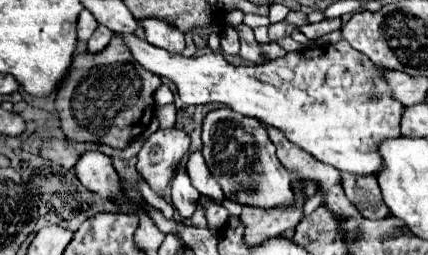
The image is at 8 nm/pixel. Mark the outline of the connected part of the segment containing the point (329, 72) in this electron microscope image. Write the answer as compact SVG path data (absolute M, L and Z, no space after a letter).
M222 20L209 36L208 45L211 52L195 58L185 58L181 54L171 54L167 50L155 48L153 44L141 40L135 34L123 34L123 38L129 44L133 58L145 70L151 70L157 76L165 76L177 84L177 92L187 106L211 104L211 102L225 104L243 116L253 116L261 124L281 130L289 138L289 142L297 144L299 148L313 154L317 160L335 166L341 172L357 176L369 176L369 174L377 176L377 170L383 168L379 142L401 136L401 116L403 116L403 104L391 98L391 88L387 86L387 82L383 82L383 70L387 68L375 66L365 54L357 52L347 40L339 40L337 44L317 48L305 48L299 52L289 52L287 56L271 60L267 64L235 66L227 62L221 53L220 32L224 26Z

